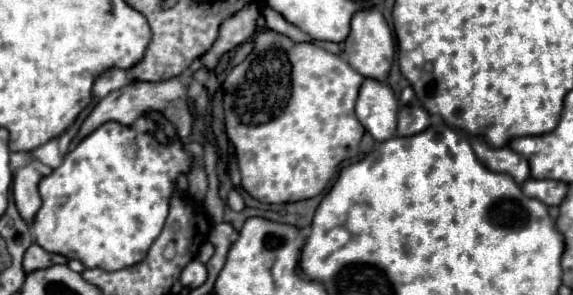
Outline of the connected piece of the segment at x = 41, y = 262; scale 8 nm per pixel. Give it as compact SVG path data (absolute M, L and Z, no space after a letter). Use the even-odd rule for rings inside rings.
M32 243L30 249L24 255L24 271L36 271L36 269L46 269L50 265L66 265L68 259L64 255L56 255L56 253L48 253L44 251L40 245Z

